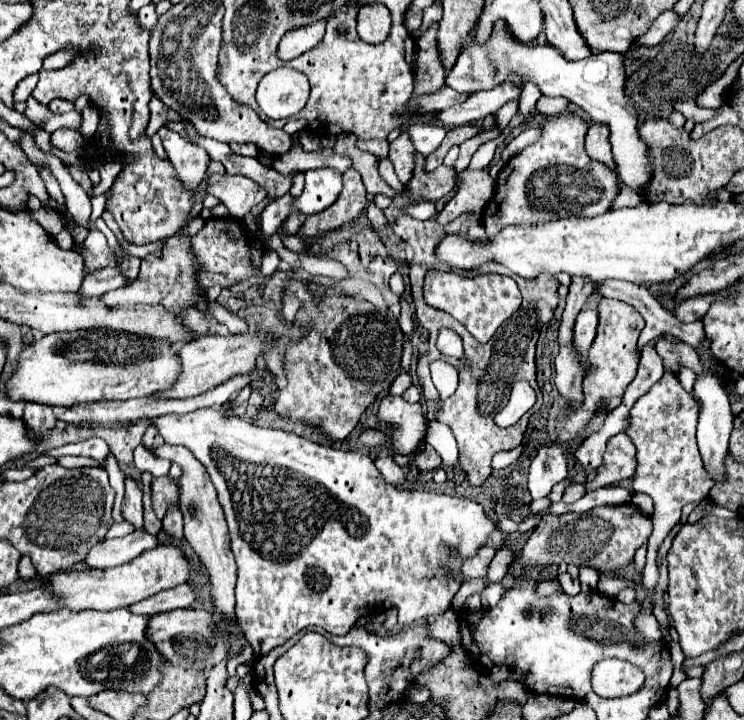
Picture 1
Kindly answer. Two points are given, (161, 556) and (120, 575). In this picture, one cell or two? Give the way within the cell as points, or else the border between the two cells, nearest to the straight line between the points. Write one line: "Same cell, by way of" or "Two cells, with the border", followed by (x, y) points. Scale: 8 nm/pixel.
Same cell, by way of (145, 585)

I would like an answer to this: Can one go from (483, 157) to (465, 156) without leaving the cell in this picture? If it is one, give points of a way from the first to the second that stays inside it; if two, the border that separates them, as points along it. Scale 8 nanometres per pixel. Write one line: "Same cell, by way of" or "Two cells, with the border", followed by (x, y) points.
Two cells, with the border (466, 170), (473, 155), (477, 152), (478, 148), (482, 144), (485, 144), (487, 141), (498, 138), (503, 133), (504, 129)

